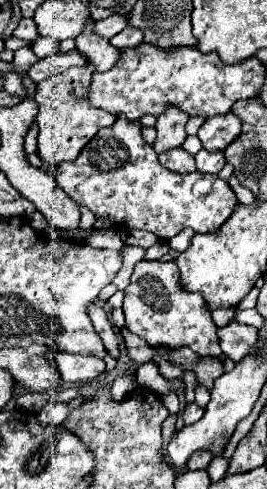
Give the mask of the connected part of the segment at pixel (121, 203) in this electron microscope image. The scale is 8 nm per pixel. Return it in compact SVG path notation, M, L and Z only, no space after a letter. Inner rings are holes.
M126 116L102 128L90 144L86 144L78 160L62 164L56 174L62 190L66 190L76 204L84 204L90 212L110 218L118 228L146 230L162 240L170 240L184 228L192 228L200 234L214 232L228 220L238 204L236 194L218 176L202 176L200 172L178 176L176 172L166 172L166 168L158 164L158 154L144 142L140 122L128 122Z

